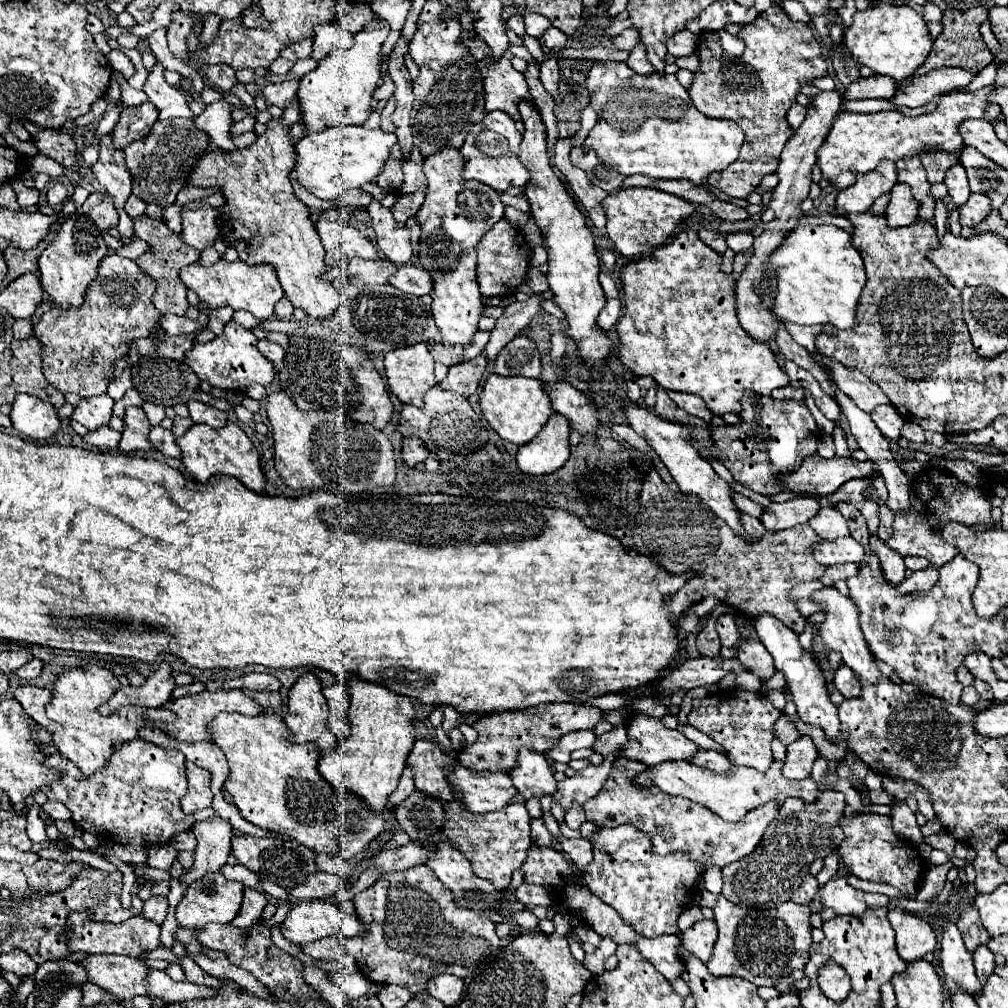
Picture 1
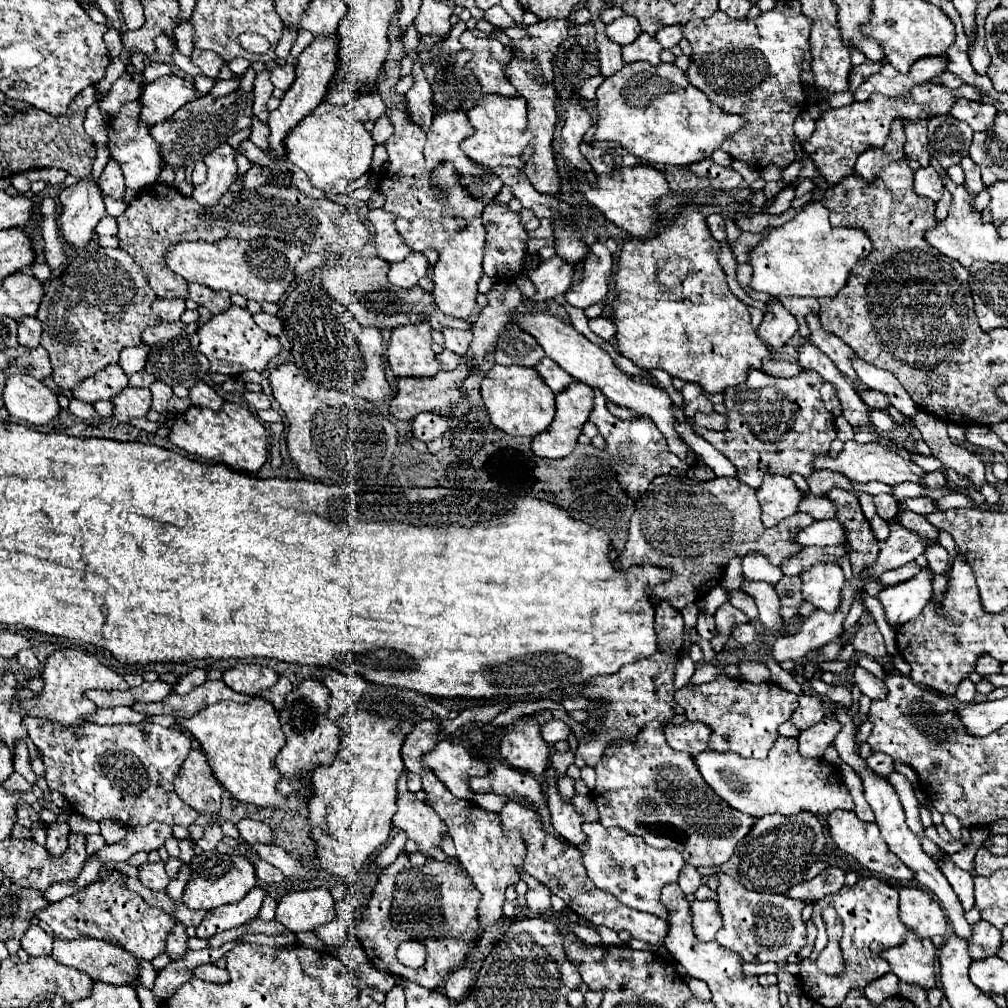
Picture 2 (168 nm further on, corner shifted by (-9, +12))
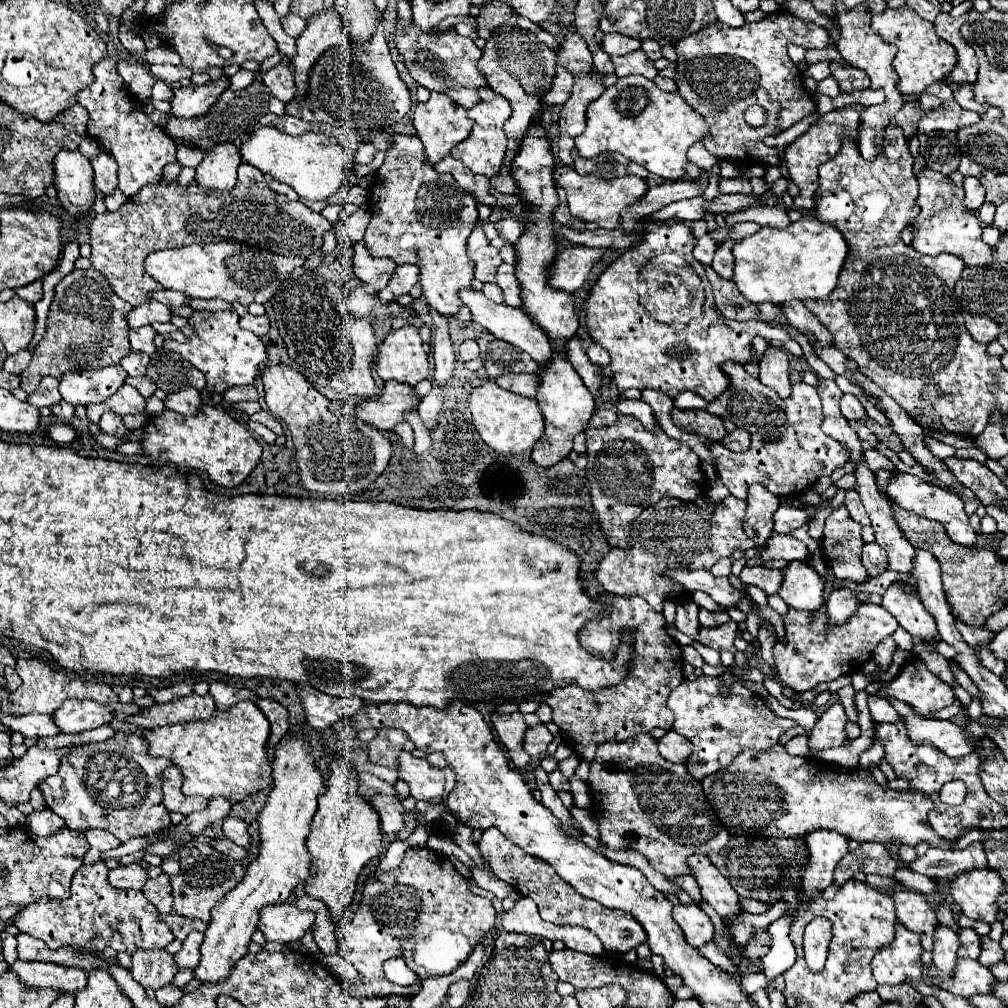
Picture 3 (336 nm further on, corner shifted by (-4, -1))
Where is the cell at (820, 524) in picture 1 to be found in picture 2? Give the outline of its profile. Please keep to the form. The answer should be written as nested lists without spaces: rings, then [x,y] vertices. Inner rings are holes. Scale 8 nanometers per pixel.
[[[806,494],[800,500],[798,506],[802,512],[810,514],[814,520],[830,520],[838,516],[838,508],[834,508],[834,502],[828,496],[814,496],[814,494]]]

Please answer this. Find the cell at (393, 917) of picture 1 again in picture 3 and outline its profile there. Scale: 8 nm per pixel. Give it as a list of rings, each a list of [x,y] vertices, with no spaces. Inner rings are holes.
[[[427,847],[405,851],[403,863],[393,871],[375,871],[363,887],[361,905],[353,921],[335,929],[339,955],[345,957],[361,975],[361,983],[343,981],[351,997],[413,997],[421,989],[423,973],[433,967],[433,955],[439,959],[441,975],[453,973],[477,947],[477,941],[495,927],[495,909],[489,899],[477,897],[467,889],[467,881],[447,855]],[[391,957],[403,957],[407,967],[417,973],[417,983],[401,987],[391,983],[383,973],[383,963]]]

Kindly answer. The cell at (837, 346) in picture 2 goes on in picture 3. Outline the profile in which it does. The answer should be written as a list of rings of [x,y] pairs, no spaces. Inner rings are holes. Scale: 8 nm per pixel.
[[[791,301],[781,307],[793,327],[817,337],[819,347],[829,347],[833,343],[831,333],[825,329],[825,325],[821,325],[821,321],[817,321],[817,317],[813,313],[809,313],[809,309],[805,309],[803,301]]]

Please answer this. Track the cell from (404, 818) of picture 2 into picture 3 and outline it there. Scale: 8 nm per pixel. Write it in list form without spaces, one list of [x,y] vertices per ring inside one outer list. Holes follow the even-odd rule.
[[[359,773],[359,795],[365,795],[365,801],[369,801],[373,805],[373,809],[377,809],[379,821],[381,821],[381,831],[383,833],[397,833],[397,829],[403,829],[403,805],[401,801],[395,797],[395,789],[371,775],[371,773]]]

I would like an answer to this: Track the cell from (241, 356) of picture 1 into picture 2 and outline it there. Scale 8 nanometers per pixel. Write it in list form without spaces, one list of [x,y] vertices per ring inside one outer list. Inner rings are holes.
[[[230,306],[226,312],[212,316],[206,324],[202,324],[196,334],[190,336],[190,344],[194,350],[202,352],[210,360],[210,372],[220,372],[228,376],[238,376],[246,370],[264,372],[268,362],[278,356],[282,350],[278,338],[266,334],[252,320],[252,314],[240,306]]]

